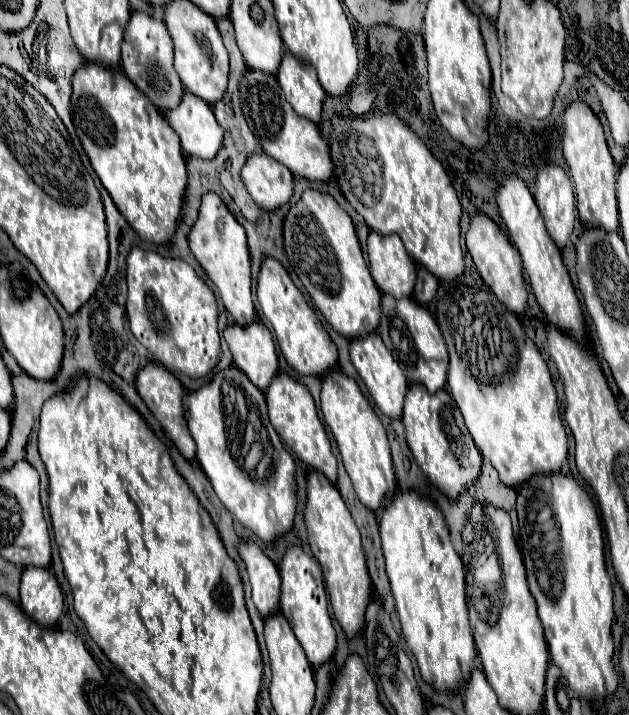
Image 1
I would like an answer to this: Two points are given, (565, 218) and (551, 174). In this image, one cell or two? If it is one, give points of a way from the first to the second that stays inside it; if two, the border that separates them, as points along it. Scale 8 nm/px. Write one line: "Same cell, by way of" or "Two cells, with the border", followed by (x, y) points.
Same cell, by way of (567, 216), (558, 179)

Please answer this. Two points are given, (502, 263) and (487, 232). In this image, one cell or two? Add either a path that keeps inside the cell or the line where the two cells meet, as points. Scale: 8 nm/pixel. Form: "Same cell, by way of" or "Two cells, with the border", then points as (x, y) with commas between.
Same cell, by way of (500, 264)

